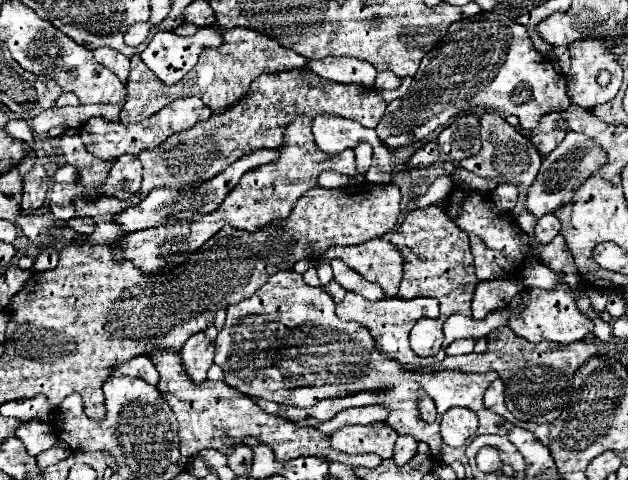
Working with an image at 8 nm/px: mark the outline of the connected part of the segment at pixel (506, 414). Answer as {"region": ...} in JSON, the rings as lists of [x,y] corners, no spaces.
{"region":[[[496,379],[496,381],[488,387],[488,391],[486,391],[486,395],[484,395],[484,405],[512,423],[514,417],[512,417],[512,413],[510,413],[510,411],[506,409],[506,405],[504,405],[504,385],[502,385],[500,379]]]}

